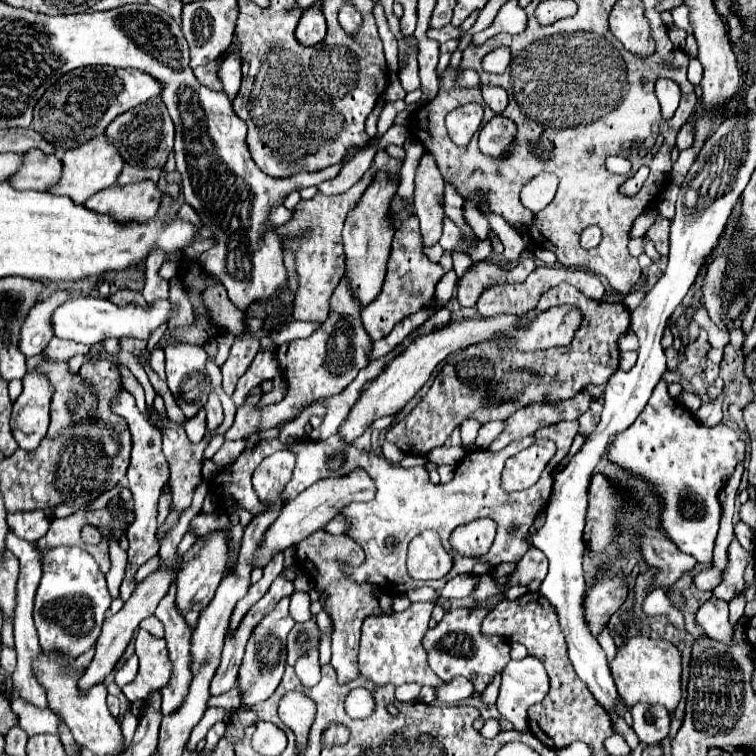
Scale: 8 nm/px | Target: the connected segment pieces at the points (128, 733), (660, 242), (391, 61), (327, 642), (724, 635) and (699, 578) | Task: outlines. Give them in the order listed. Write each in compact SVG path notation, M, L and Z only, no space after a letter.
M131 707L125 711L123 721L121 721L121 727L123 727L123 733L125 733L125 737L127 737L127 739L125 739L125 745L129 745L133 733L135 733L135 727L137 727L137 717L133 715L133 709L131 709Z
M657 215L655 223L647 231L647 237L655 243L655 249L661 255L667 255L667 251L669 251L669 227L671 227L671 221L661 217L661 215Z
M375 3L375 19L377 19L377 27L379 27L379 35L383 39L384 55L387 63L387 67L392 72L398 72L399 61L398 61L398 42L389 25L387 25L387 19L385 19L385 13L383 13L383 7L381 3Z
M323 635L323 637L321 637L321 647L319 647L319 655L321 655L321 659L319 659L321 667L329 665L329 659L331 659L331 637L327 637L327 635Z
M713 597L698 609L695 621L715 641L721 641L727 645L733 643L733 627L729 623L729 603Z
M717 567L703 569L701 573L697 573L697 575L693 577L693 581L695 581L695 587L697 587L697 589L713 591L713 589L719 585L719 581L721 581L721 569L717 569Z

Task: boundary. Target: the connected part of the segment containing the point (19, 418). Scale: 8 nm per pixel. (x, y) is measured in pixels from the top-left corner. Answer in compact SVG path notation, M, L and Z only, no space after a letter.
M27 373L23 377L23 393L13 403L11 415L13 437L21 449L33 451L45 439L51 395L53 387L41 373Z

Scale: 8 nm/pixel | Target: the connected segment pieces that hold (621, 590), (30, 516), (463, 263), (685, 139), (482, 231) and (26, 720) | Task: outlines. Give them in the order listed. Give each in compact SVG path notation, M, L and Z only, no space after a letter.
M617 575L605 579L603 583L597 583L585 593L583 615L593 637L597 637L601 629L607 627L609 617L623 605L625 597L627 597L625 577L617 577Z
M39 509L37 511L25 511L25 513L9 515L7 521L9 521L9 529L16 536L32 544L45 536L49 525L51 525L47 513L39 511Z
M453 252L452 259L453 268L458 277L462 277L467 271L467 269L469 269L469 267L471 267L471 265L473 264L470 257L462 253Z
M686 122L680 129L676 137L676 146L679 151L688 149L693 145L694 127L690 122Z
M465 203L463 205L463 217L465 217L465 221L467 221L467 225L471 227L471 231L475 233L475 237L477 239L487 239L487 233L489 233L489 223L487 223L487 219L479 213L479 209L477 209L477 205L475 203Z
M17 699L11 703L11 709L19 715L19 725L29 733L29 737L39 733L57 735L59 719L51 709L39 709L33 705L25 705L25 701Z

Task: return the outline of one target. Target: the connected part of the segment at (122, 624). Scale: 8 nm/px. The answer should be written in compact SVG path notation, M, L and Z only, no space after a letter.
M163 571L151 573L145 581L137 583L133 595L131 595L129 601L121 607L119 613L105 617L103 631L101 631L101 635L99 635L99 639L97 639L97 645L95 645L95 657L93 657L93 661L87 665L87 669L85 669L85 673L81 675L81 679L77 681L81 693L87 693L87 689L91 689L93 685L103 683L105 677L115 669L117 661L121 659L125 647L129 645L129 641L131 641L131 637L133 637L133 631L139 627L139 623L141 623L143 619L147 619L149 615L155 613L157 603L165 597L165 593L167 593L167 589L169 589L169 585L171 585L173 579L175 579L173 573L163 573Z

